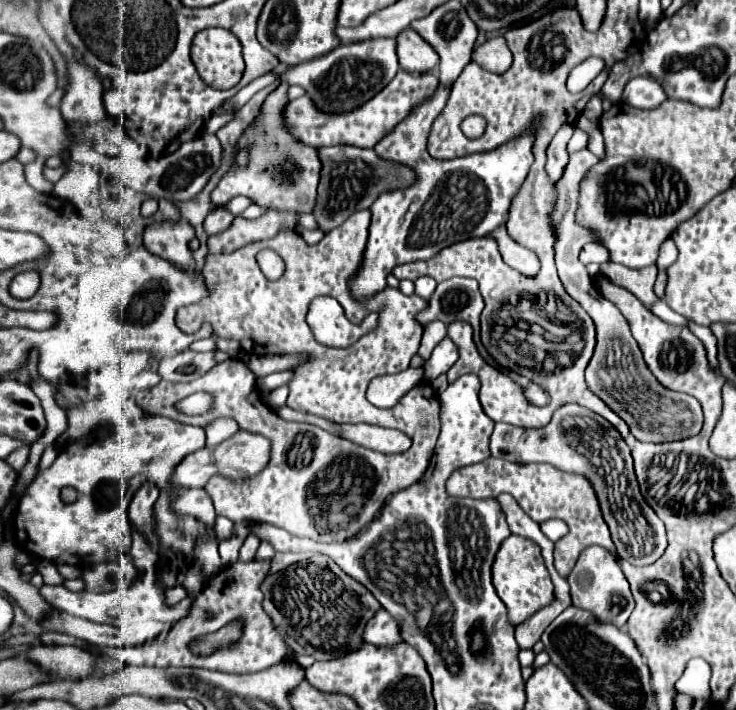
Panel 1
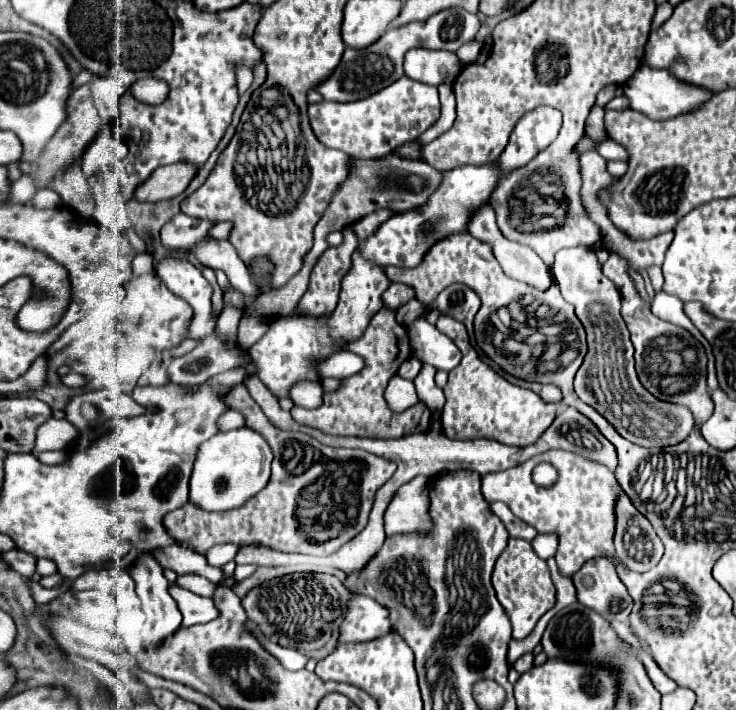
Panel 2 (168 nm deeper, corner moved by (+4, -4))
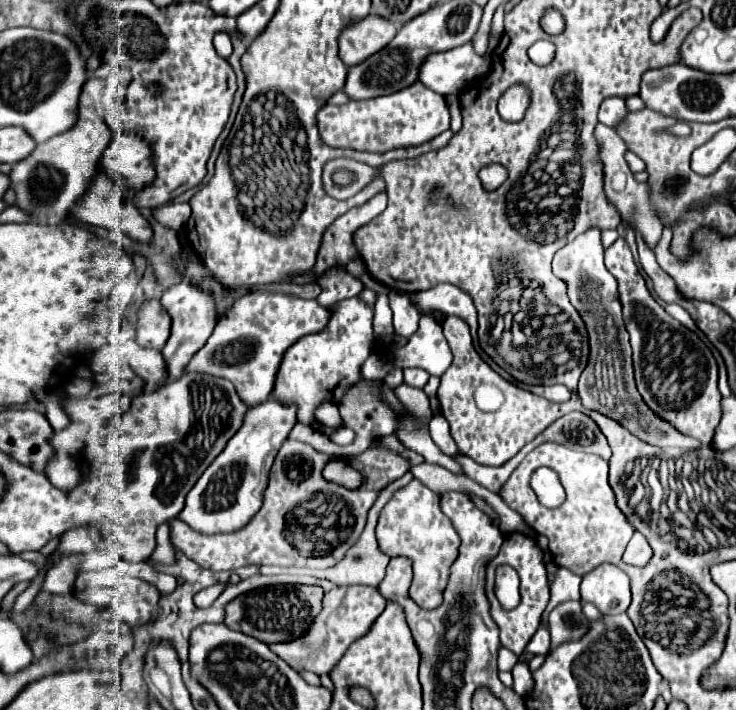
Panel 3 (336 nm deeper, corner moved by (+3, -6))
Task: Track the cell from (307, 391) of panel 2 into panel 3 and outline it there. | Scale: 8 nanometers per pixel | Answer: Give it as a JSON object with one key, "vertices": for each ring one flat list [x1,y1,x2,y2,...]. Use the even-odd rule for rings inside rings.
{"vertices":[[322,401,320,407,316,407,314,415,316,415,316,419,318,419,324,427,340,427,340,425,342,425,342,417,340,417,340,413,338,413,338,405,336,405,336,403]]}

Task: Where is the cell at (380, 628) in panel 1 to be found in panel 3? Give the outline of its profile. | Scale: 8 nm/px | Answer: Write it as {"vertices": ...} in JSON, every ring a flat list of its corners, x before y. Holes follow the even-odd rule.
{"vertices":[[334,587,324,595,324,611,320,613,320,619,316,619,316,623,312,625,312,631,308,631,304,639,296,639,294,643,274,643,272,651,276,651,276,655,280,655,280,659,284,659,296,671,306,669,314,671,316,675,330,673,336,661,346,653,348,645,364,637,384,609,386,599,378,593,376,587]]}

